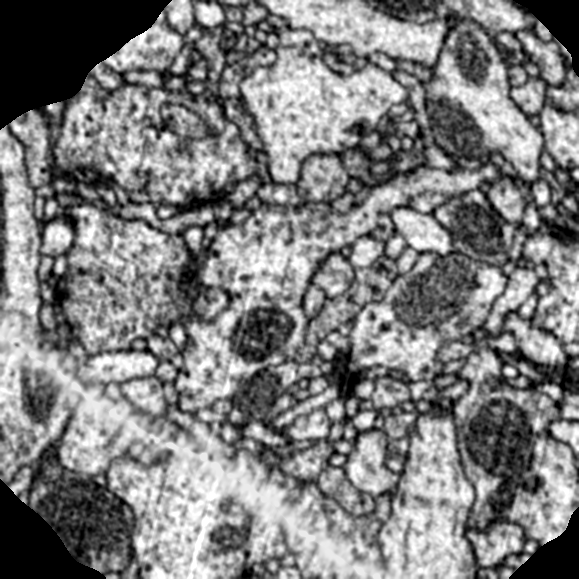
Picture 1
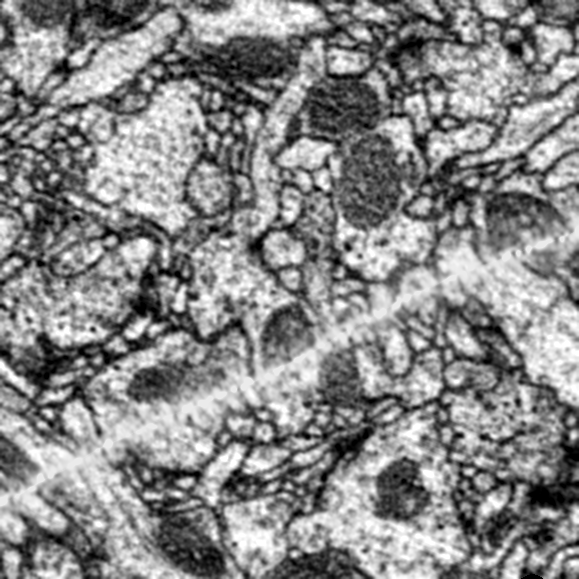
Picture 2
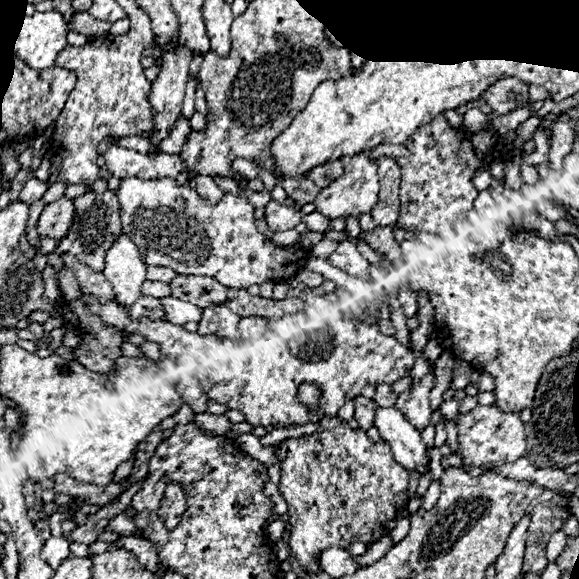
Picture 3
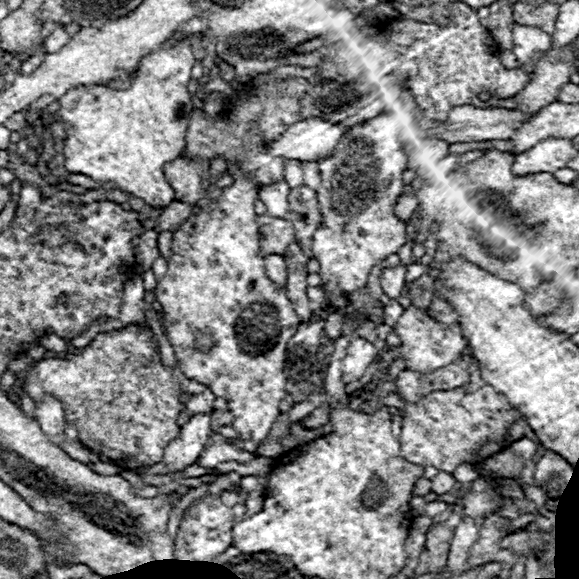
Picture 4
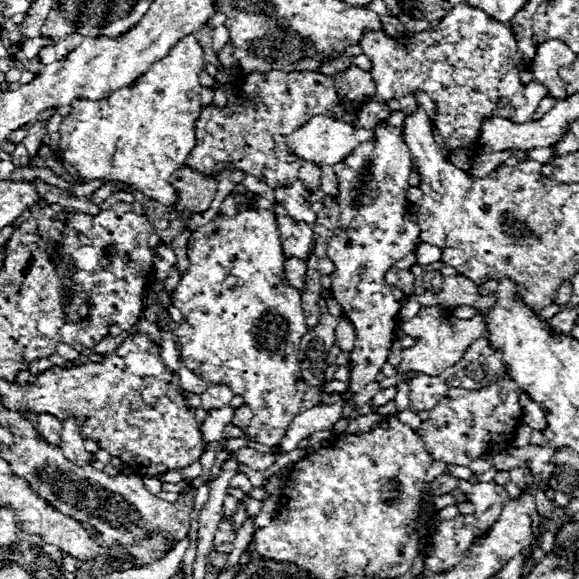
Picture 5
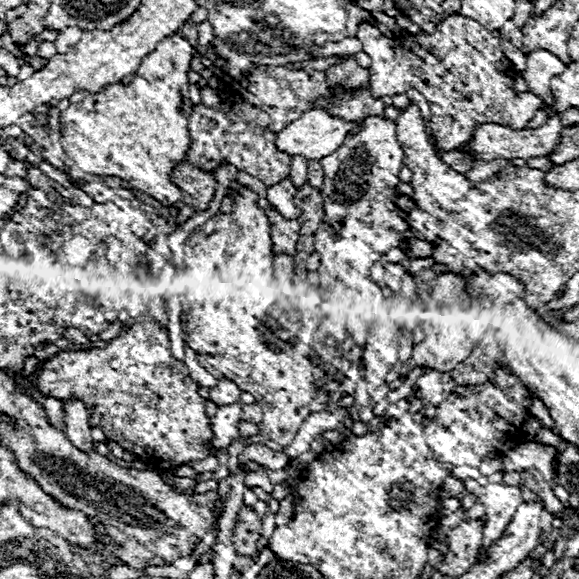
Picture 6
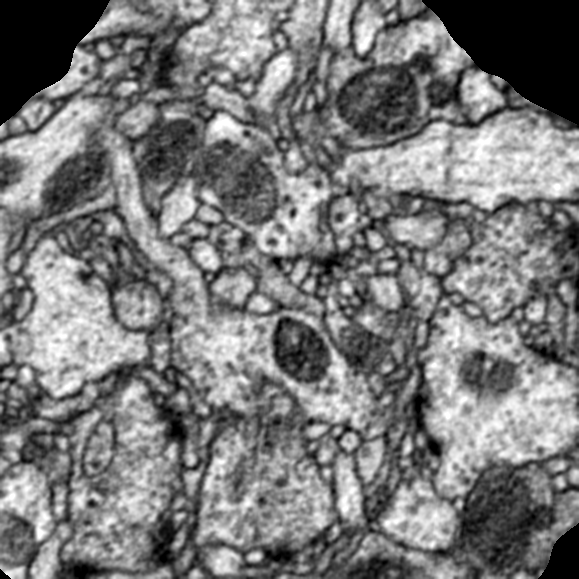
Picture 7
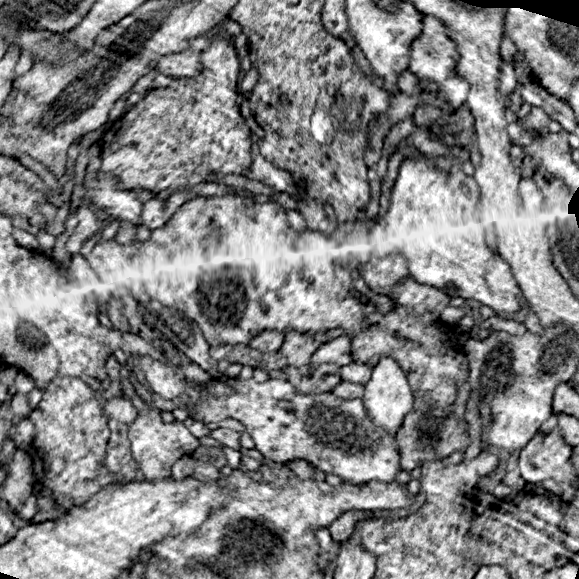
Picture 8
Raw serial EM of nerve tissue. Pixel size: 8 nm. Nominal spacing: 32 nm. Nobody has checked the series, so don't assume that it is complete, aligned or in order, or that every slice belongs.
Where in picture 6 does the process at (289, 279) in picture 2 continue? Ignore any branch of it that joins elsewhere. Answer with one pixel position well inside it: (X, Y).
(283, 267)

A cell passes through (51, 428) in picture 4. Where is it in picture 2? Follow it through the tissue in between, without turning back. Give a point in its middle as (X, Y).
(77, 420)

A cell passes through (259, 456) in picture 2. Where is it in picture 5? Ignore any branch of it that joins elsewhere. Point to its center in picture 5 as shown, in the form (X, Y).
(252, 458)

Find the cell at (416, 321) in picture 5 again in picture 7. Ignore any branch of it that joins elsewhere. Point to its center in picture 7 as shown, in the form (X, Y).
(418, 231)

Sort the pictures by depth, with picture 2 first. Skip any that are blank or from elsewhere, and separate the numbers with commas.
2, 7, 1, 3, 4, 8, 6, 5

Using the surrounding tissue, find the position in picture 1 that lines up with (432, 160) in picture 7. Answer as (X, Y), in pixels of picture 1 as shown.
(435, 486)

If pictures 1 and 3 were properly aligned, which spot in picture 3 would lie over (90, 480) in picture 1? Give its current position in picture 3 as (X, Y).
(530, 419)

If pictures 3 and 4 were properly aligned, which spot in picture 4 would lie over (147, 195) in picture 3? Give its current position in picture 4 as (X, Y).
(385, 144)

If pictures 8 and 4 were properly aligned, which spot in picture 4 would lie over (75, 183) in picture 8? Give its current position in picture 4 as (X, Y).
(181, 478)

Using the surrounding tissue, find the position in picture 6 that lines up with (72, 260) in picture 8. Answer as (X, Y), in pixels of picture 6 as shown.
(294, 457)

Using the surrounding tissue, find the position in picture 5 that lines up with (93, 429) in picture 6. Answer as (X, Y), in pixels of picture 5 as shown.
(85, 440)

